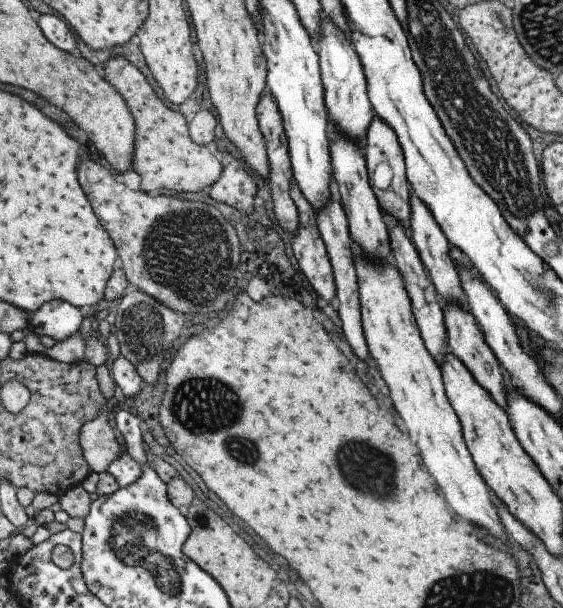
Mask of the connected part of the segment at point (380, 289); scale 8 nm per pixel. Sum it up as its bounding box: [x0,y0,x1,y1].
[353,245,513,546]

